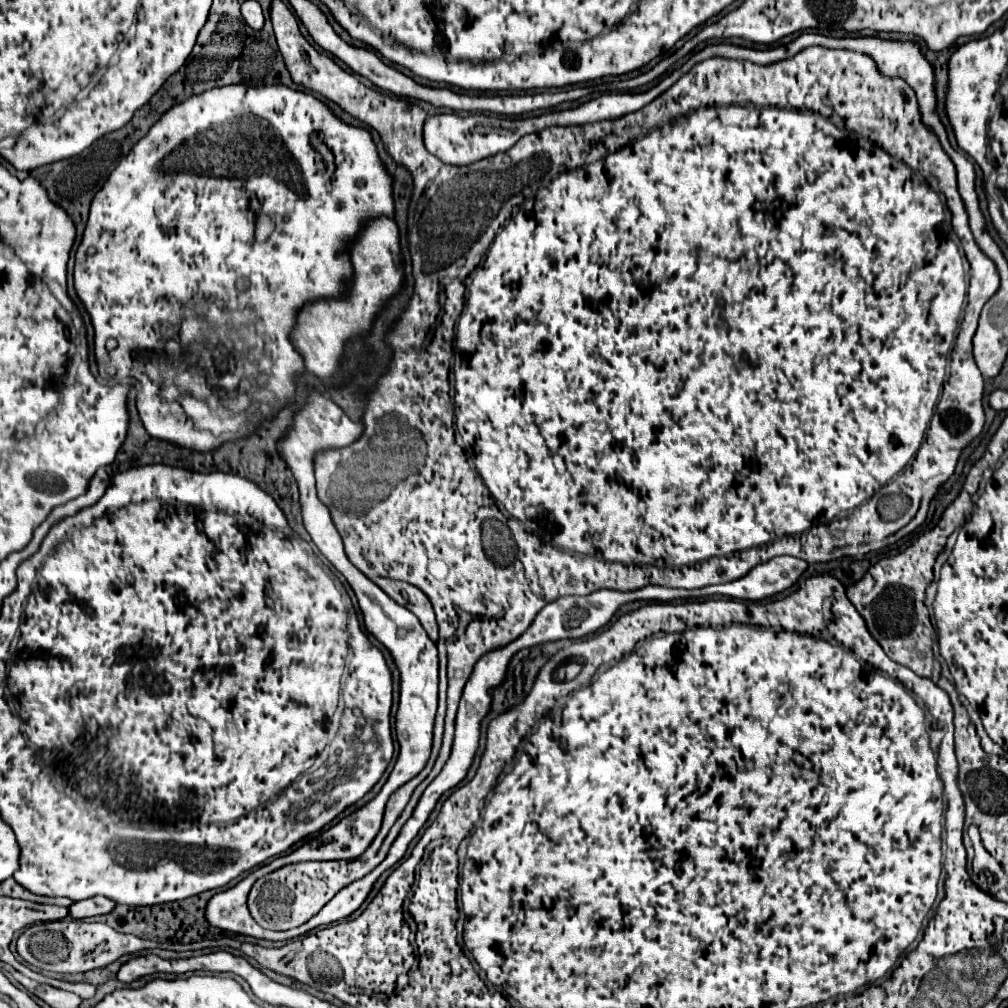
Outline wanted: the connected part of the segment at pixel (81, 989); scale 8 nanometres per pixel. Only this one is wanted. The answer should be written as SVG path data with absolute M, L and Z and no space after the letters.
M62 982L62 990L70 990L74 994L78 994L80 998L92 998L94 996L94 986L88 982L78 982L78 984L70 984L70 982Z

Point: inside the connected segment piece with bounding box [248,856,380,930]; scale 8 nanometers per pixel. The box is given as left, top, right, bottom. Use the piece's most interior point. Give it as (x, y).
(287, 898)

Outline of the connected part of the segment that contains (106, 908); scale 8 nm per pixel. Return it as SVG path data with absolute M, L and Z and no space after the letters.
M94 896L70 906L72 918L90 918L90 916L106 916L116 908L116 904L106 896Z

